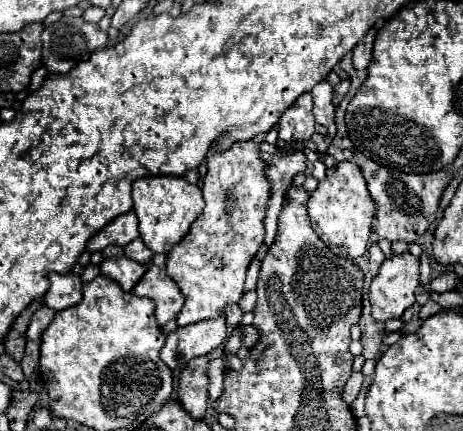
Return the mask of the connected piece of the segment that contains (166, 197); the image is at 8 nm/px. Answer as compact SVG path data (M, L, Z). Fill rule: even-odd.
M143 177L133 183L133 209L139 219L139 233L145 245L153 253L169 253L175 243L179 243L187 233L191 223L201 215L203 211L203 195L197 185L187 183L183 177Z

